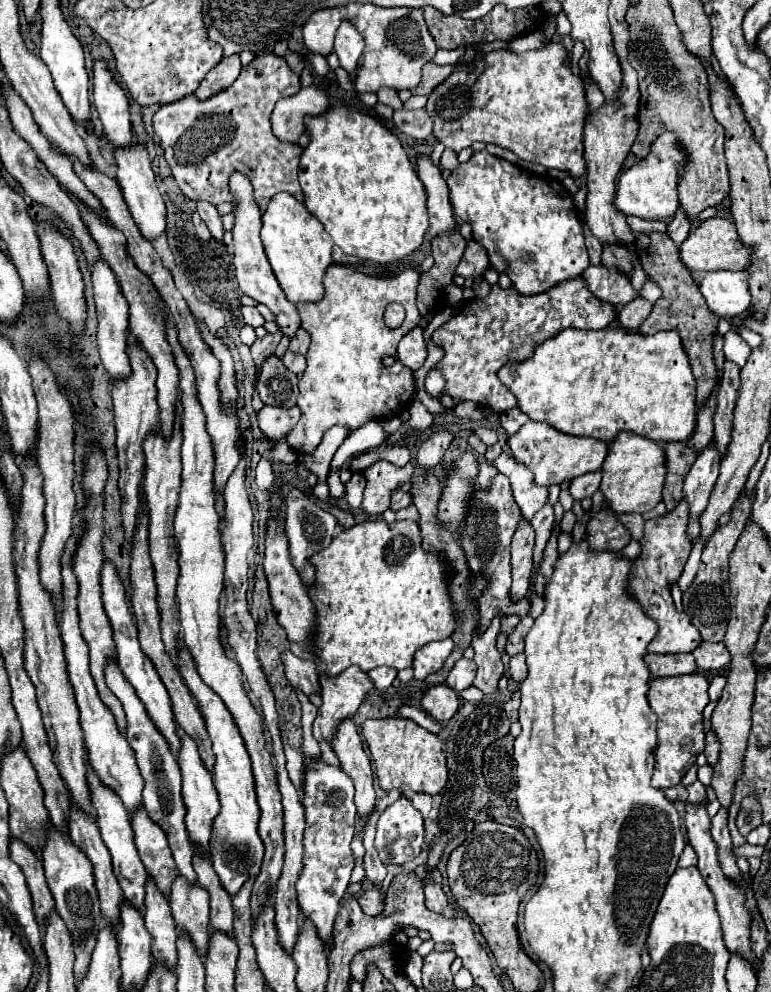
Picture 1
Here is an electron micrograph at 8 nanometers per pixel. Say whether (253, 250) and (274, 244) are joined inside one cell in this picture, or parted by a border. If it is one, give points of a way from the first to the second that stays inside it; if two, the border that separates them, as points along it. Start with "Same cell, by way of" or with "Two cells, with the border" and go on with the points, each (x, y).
Two cells, with the border (262, 215), (260, 237), (263, 241), (269, 264), (287, 300), (296, 305)

